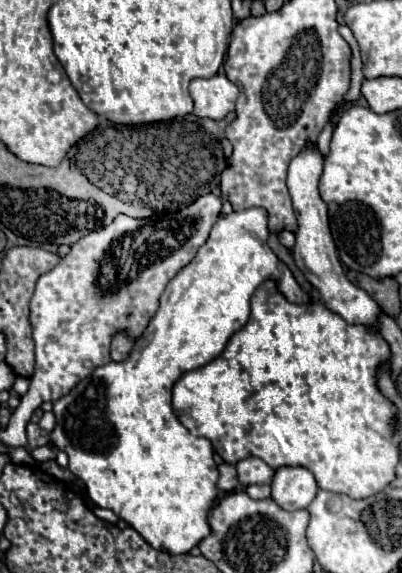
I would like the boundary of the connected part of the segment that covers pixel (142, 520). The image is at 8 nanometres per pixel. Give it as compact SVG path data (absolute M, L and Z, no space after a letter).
M248 208L218 216L206 244L196 252L194 260L168 282L156 316L136 340L130 356L122 362L110 362L96 368L66 396L54 402L52 412L56 416L56 428L50 432L50 440L68 454L70 472L86 482L88 496L100 508L110 508L152 548L166 550L168 554L186 554L210 534L206 518L218 496L218 466L214 462L212 444L206 438L192 436L176 418L172 410L174 382L184 372L200 368L224 352L230 336L246 324L250 316L250 296L262 280L274 276L280 286L286 286L286 298L294 304L310 300L310 294L298 286L288 266L266 246L266 240L268 212L264 208Z

